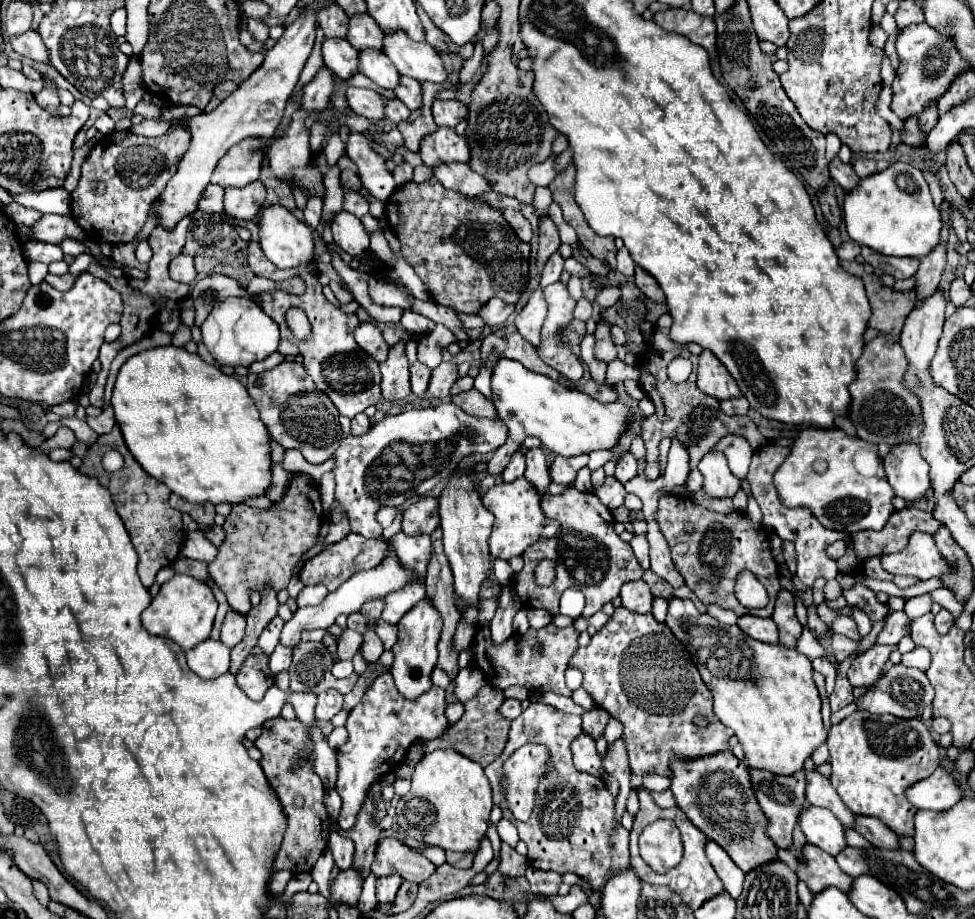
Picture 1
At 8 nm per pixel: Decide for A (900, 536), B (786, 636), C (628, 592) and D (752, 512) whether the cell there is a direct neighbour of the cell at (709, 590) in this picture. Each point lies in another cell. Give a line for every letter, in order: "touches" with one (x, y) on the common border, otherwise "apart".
A: apart
B: touches (774, 602)
C: apart
D: touches (750, 519)

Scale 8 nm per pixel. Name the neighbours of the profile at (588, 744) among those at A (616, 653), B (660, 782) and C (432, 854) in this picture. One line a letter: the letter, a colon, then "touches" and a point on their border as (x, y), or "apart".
A: apart
B: apart
C: apart

